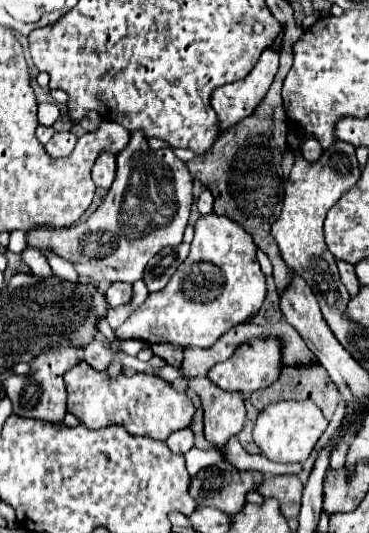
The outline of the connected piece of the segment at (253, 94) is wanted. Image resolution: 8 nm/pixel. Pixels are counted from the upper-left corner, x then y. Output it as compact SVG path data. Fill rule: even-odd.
M267 49L245 79L239 79L213 91L211 107L213 111L217 111L215 115L219 123L219 135L253 113L257 103L261 103L261 99L265 97L265 91L269 89L273 75L277 73L277 67L277 51Z

